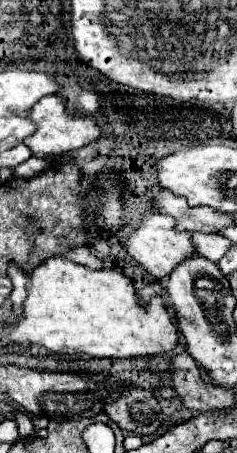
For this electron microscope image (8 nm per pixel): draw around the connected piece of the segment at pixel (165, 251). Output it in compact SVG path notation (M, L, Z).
M150 215L140 229L136 229L128 239L126 239L126 251L140 263L146 267L148 273L152 273L156 279L164 279L168 277L178 263L182 263L184 259L198 255L194 243L192 243L192 235L190 233L180 233L176 231L176 219L170 215Z

